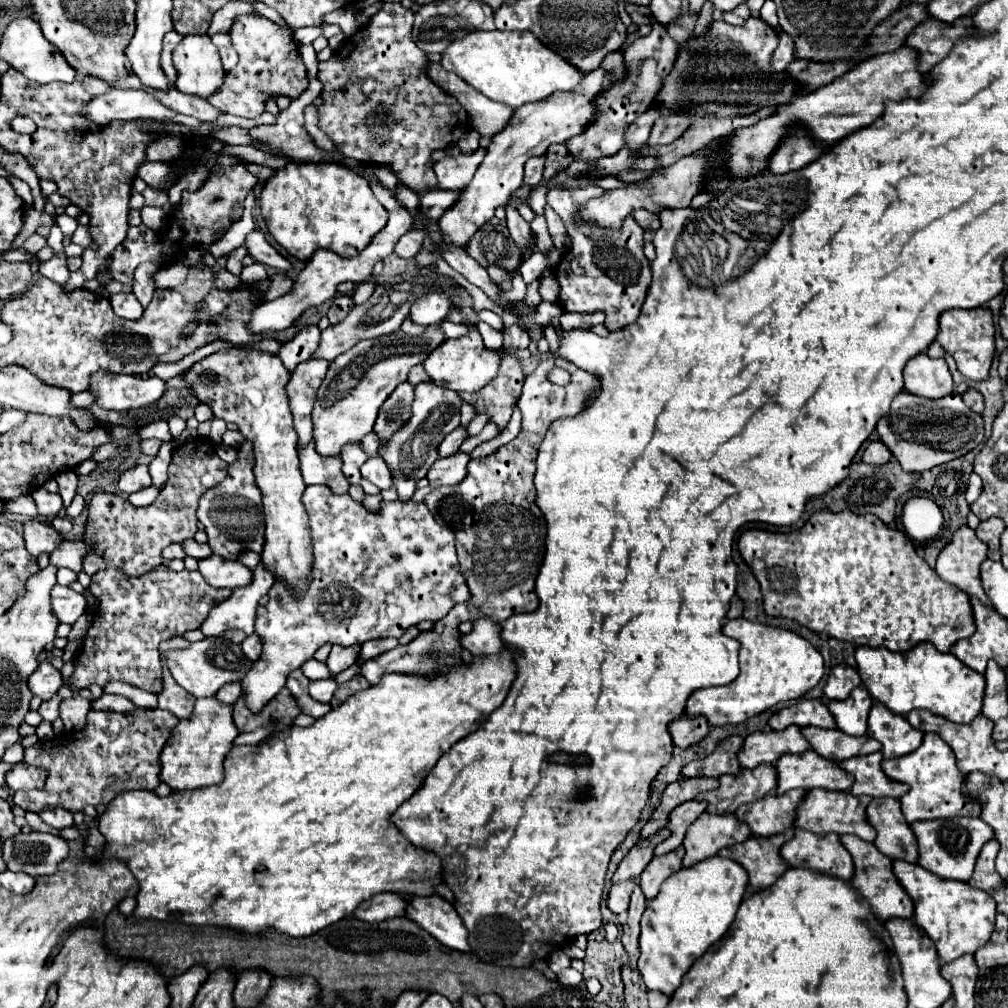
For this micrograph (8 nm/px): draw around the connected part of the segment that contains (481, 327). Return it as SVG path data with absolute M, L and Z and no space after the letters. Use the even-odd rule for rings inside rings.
M479 322L477 324L477 330L479 330L479 334L483 336L483 344L485 344L485 348L489 348L489 350L501 350L501 346L503 346L503 336L501 336L501 332L497 332L495 328L491 328L489 324L485 324L485 322Z

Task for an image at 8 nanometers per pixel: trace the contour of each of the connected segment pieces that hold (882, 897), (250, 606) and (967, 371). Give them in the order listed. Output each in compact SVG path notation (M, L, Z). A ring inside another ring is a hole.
M841 836L841 842L851 852L853 862L855 862L855 874L853 874L851 884L871 904L873 914L883 922L889 920L889 918L911 918L913 916L913 900L905 892L905 888L901 888L897 876L893 874L893 860L889 856L881 854L875 844L865 842L865 840L857 838L857 836Z
M259 562L253 570L251 584L235 588L223 604L211 608L207 620L201 624L201 632L205 636L221 636L229 628L239 628L247 636L252 635L255 632L255 610L259 606L259 598L269 592L273 582L273 572L269 572L265 564Z
M973 308L973 310L945 310L939 316L939 334L937 342L955 358L957 370L971 380L985 380L989 376L991 360L995 356L993 342L993 318L989 308ZM961 348L961 350L957 350Z

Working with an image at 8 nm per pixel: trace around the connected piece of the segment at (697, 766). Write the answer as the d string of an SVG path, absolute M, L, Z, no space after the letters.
M729 736L727 740L723 740L717 750L703 760L693 760L683 768L683 776L685 778L693 778L693 776L709 776L709 778L719 778L723 774L737 774L741 772L741 764L737 760L737 754L743 746L743 738L741 736Z

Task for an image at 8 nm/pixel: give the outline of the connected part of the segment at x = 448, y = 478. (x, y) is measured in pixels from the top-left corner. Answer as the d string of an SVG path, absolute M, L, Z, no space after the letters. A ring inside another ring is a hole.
M457 452L457 454L447 456L447 458L439 458L427 476L431 488L437 488L441 484L449 486L449 484L461 482L467 474L467 462L469 460L471 460L469 454L463 454L463 452Z

